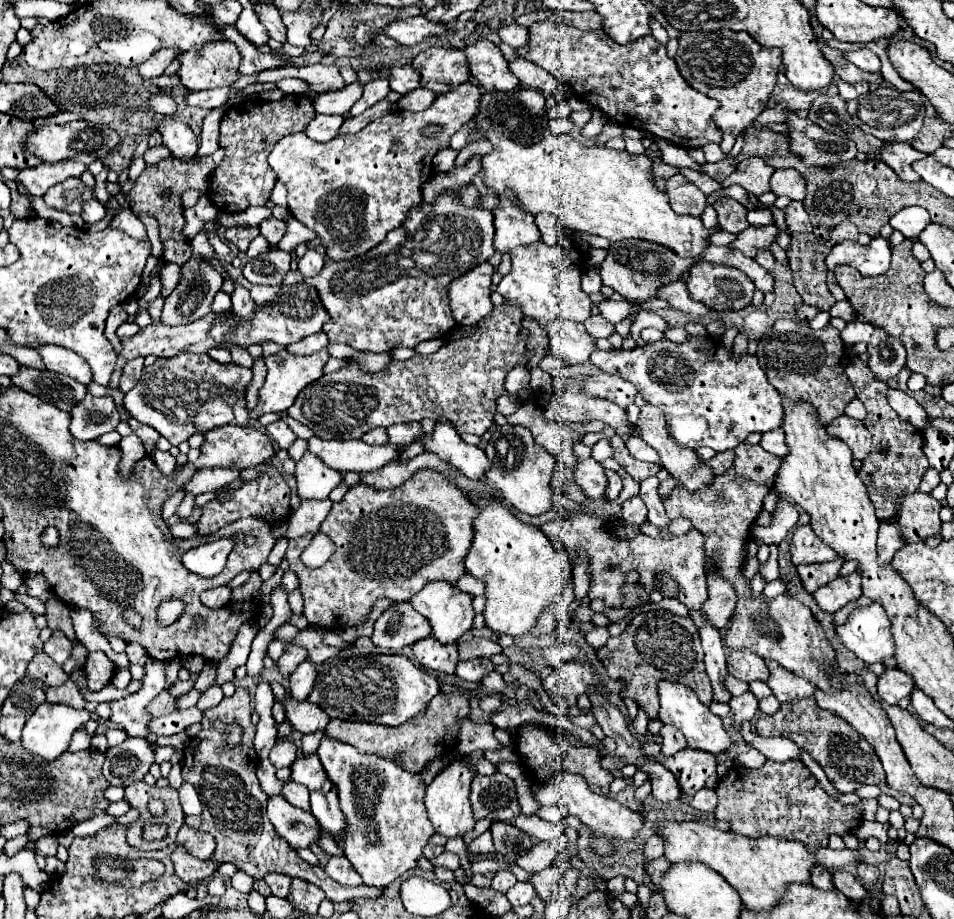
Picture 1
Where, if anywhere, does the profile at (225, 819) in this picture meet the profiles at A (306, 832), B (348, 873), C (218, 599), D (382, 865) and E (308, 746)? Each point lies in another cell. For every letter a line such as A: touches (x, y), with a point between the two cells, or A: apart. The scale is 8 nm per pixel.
A: touches (274, 827)
B: touches (338, 881)
C: apart
D: touches (372, 886)
E: apart

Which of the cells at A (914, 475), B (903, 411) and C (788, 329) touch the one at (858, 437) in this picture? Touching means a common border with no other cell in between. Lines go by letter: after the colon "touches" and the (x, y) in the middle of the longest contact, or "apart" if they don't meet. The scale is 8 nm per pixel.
A: touches (870, 441)
B: apart
C: touches (834, 419)

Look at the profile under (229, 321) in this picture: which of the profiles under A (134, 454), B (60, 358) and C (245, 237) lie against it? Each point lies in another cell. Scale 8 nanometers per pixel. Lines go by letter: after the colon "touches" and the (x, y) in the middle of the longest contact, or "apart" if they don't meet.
A: apart
B: apart
C: apart

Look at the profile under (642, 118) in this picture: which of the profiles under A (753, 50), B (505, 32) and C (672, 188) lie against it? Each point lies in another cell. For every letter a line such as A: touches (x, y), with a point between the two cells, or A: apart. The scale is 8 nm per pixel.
A: touches (705, 95)
B: touches (527, 41)
C: apart

